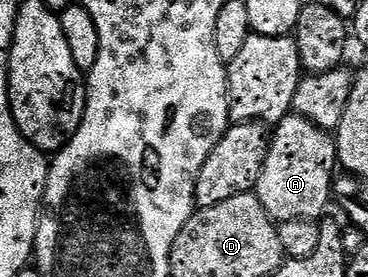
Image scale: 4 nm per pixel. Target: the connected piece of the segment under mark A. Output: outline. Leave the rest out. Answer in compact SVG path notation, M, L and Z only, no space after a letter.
M292 112L274 127L269 156L265 156L265 168L261 168L261 180L257 180L253 193L277 224L313 222L328 213L327 205L333 202L336 177L334 137L307 118Z

